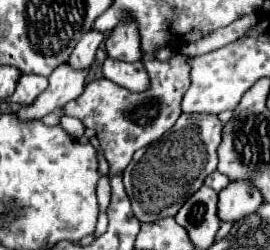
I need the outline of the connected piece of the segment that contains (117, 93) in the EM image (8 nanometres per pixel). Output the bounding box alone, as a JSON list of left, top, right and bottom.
[65,53,191,173]

